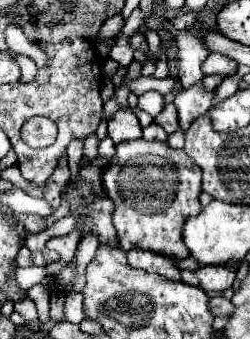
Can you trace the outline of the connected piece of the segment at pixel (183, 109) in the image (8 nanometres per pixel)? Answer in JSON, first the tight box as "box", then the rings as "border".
{"box":[173,84,213,130],"border":[[[195,84],[187,90],[181,90],[173,100],[177,114],[179,114],[179,126],[183,130],[187,130],[195,118],[199,118],[201,114],[205,114],[211,108],[211,100],[213,100],[213,92],[207,92],[199,84]]]}

